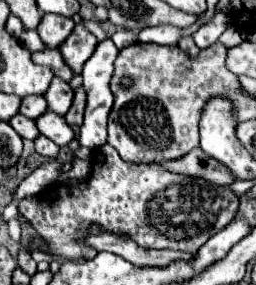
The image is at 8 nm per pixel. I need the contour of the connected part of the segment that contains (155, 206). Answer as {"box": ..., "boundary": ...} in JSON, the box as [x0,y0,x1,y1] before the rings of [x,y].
{"box":[20,145,238,259],"boundary":[[[104,145],[94,151],[92,173],[88,181],[70,185],[70,187],[64,183],[58,183],[46,197],[52,199],[50,205],[38,205],[34,197],[22,199],[20,213],[32,223],[36,233],[42,239],[46,239],[50,253],[56,253],[64,259],[90,259],[96,255],[94,249],[84,247],[82,243],[82,239],[86,237],[84,231],[92,223],[98,223],[102,229],[108,229],[110,233],[126,233],[146,249],[178,249],[194,255],[212,235],[216,235],[234,219],[234,213],[238,209],[238,197],[232,191],[224,187],[216,187],[204,179],[192,179],[186,175],[168,173],[154,163],[148,163],[148,165],[126,163],[110,145]]]}

